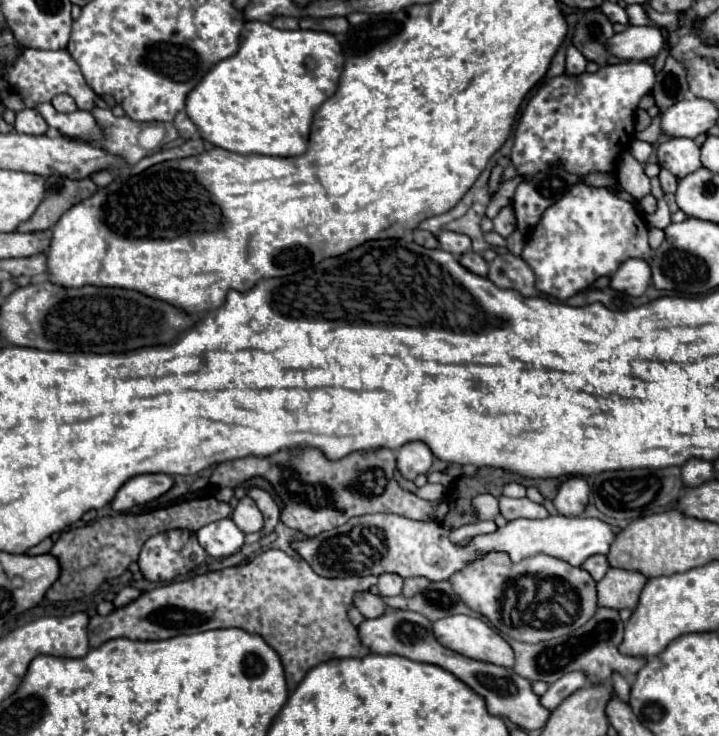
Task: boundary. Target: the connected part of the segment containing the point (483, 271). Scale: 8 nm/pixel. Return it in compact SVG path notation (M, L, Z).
M467 252L467 254L461 256L459 262L463 262L463 266L467 266L471 272L475 272L475 274L479 274L479 276L487 276L487 262L483 260L481 254L477 254L477 252Z

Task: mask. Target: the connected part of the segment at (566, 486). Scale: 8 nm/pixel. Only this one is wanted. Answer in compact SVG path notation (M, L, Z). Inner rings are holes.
M569 478L561 484L559 494L553 498L553 506L563 516L579 516L589 502L589 492L589 484L583 478Z

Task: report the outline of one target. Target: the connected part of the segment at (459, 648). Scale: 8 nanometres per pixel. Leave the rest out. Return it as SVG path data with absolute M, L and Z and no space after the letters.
M463 614L447 616L447 618L441 618L441 620L433 622L433 634L435 634L435 638L439 638L439 642L443 646L447 646L449 650L455 650L455 652L459 652L467 658L475 658L475 660L481 660L481 662L491 662L491 664L497 664L497 666L503 666L503 668L513 666L515 658L513 658L511 646L497 632L493 632L481 618L463 616Z

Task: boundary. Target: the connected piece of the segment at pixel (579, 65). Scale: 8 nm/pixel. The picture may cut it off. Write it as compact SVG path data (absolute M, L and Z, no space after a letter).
M571 44L567 48L567 72L565 74L581 74L585 72L585 66L587 66L587 58Z

